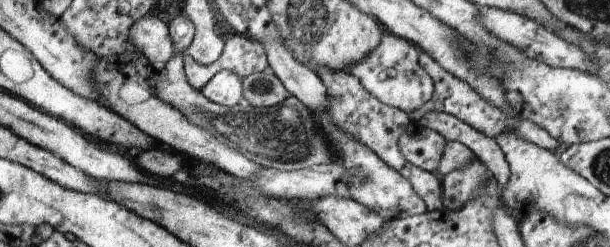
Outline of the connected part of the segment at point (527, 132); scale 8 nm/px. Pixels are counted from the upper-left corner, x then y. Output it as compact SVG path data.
M420 52L419 65L430 75L433 80L435 89L432 97L433 110L443 112L453 117L459 118L461 121L467 122L468 125L474 127L480 134L490 138L496 138L503 132L515 132L517 137L530 141L540 148L546 150L556 150L560 143L556 142L542 127L536 125L529 120L522 120L520 117L510 118L505 112L498 107L487 103L468 83L457 79L454 75L445 71L430 55Z

